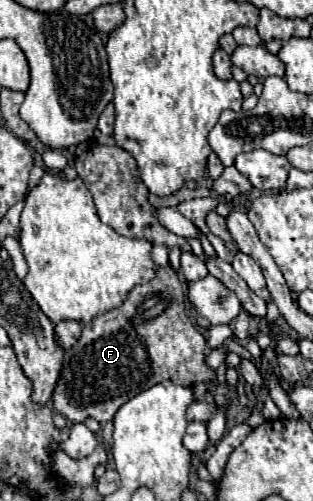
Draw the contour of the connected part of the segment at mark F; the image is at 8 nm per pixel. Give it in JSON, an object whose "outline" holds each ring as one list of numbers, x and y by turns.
{"outline":[[157,267,157,277,147,285,137,285,121,307,83,325,79,341,65,351,53,407,73,423,93,417,105,425,125,401,155,383,168,379,185,387,213,383,215,371,205,365,205,349,205,337,185,313,185,295,177,273,171,267]]}

